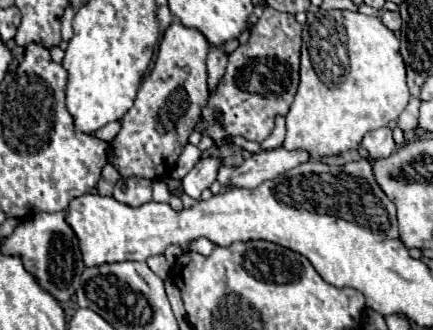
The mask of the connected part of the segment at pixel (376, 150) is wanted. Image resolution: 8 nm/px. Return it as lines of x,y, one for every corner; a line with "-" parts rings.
383,126
379,130
371,130
371,134
365,134
363,146
371,154
371,158
387,158
397,148
397,144
393,140
393,132
387,126

